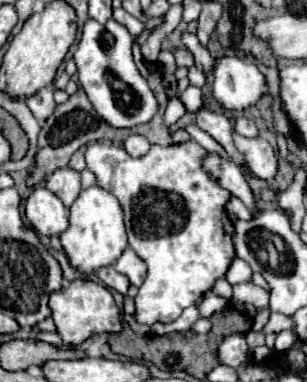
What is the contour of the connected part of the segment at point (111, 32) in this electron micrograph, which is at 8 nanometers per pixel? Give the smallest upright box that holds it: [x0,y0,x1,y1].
[74,19,158,127]

